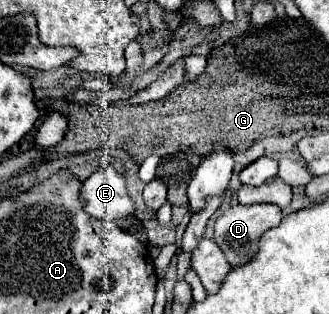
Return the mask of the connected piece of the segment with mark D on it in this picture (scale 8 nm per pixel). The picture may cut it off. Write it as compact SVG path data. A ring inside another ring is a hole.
M254 204L254 206L232 206L228 208L214 226L214 240L218 242L218 246L222 248L222 252L226 254L228 262L232 266L242 266L246 262L250 262L254 258L254 254L258 252L256 242L260 240L262 232L278 226L282 220L282 210L276 204Z

